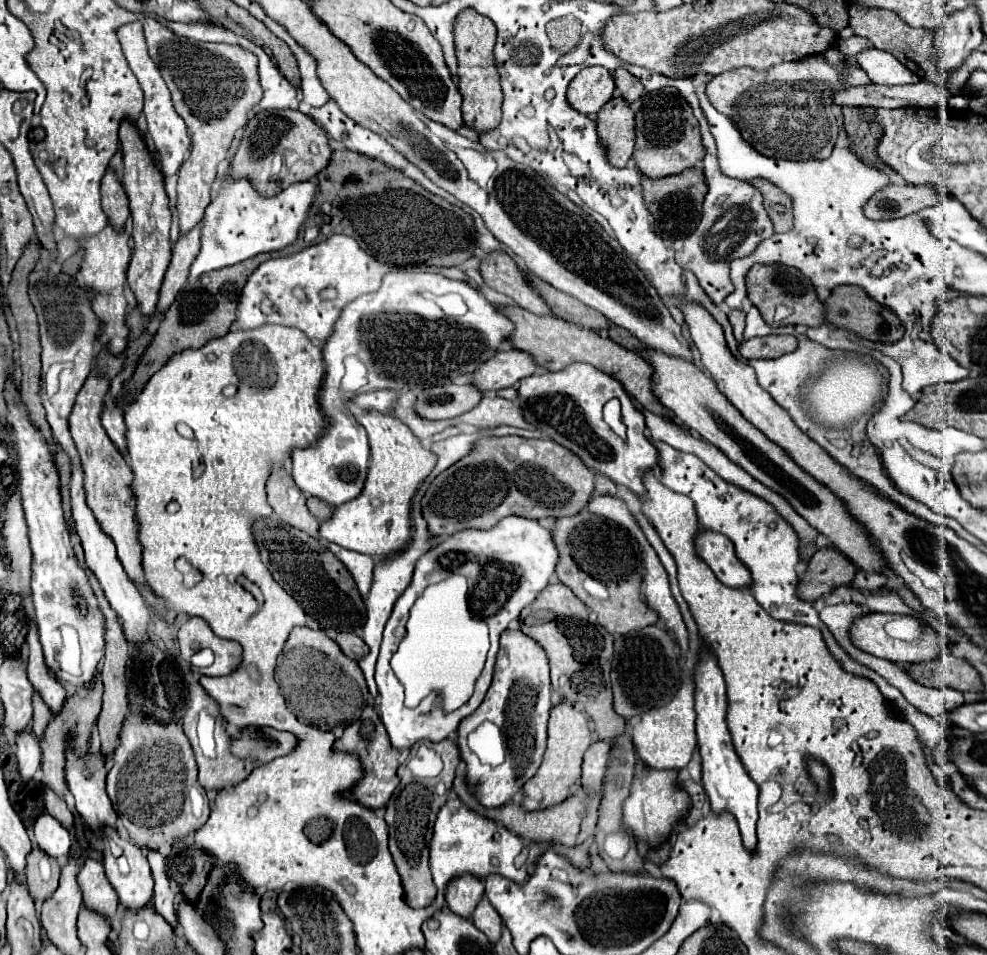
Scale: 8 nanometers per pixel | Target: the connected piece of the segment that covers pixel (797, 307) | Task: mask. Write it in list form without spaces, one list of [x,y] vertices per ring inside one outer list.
[[[755,265],[747,275],[747,289],[749,289],[751,303],[759,309],[759,313],[767,325],[773,325],[773,313],[775,313],[777,305],[787,305],[795,311],[793,325],[797,325],[797,323],[807,325],[807,327],[823,325],[823,303],[817,299],[811,281],[807,281],[807,277],[801,275],[799,271],[795,271],[793,267]]]

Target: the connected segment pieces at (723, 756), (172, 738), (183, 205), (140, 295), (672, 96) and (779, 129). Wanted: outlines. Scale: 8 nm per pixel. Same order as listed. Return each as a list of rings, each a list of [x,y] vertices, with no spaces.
[[[709,649],[701,653],[701,661],[697,665],[695,673],[695,711],[697,711],[697,743],[699,753],[703,759],[703,787],[711,801],[713,811],[729,811],[735,815],[743,843],[749,851],[755,851],[757,835],[755,835],[755,823],[757,823],[757,795],[759,789],[753,783],[753,779],[747,775],[745,767],[741,767],[741,761],[733,749],[731,735],[727,729],[727,695],[725,695],[725,681],[723,673],[717,667],[715,657]]]
[[[129,709],[119,731],[119,741],[113,753],[113,767],[107,775],[107,795],[115,811],[119,811],[119,819],[123,821],[131,841],[143,849],[159,849],[161,845],[169,845],[175,839],[185,839],[191,831],[199,829],[209,819],[207,795],[197,781],[197,765],[189,739],[173,719],[163,721],[153,713]]]
[[[151,17],[143,21],[143,33],[149,57],[159,67],[171,91],[175,111],[185,119],[191,133],[191,155],[183,161],[177,181],[179,225],[181,233],[187,233],[203,219],[217,167],[231,147],[233,133],[247,123],[247,111],[261,99],[263,91],[257,75],[257,57],[235,45],[199,43],[177,37]]]
[[[123,123],[119,131],[121,151],[123,151],[123,187],[129,197],[129,209],[133,217],[133,231],[131,237],[135,241],[133,257],[129,263],[127,279],[129,287],[135,293],[135,301],[139,305],[139,311],[149,317],[157,313],[157,299],[159,289],[163,283],[163,275],[167,271],[167,265],[171,261],[171,243],[169,243],[169,227],[171,227],[171,211],[169,211],[169,199],[165,193],[165,183],[159,179],[159,171],[155,171],[155,161],[139,135],[137,127],[131,123]]]
[[[675,87],[657,89],[645,93],[635,109],[635,151],[633,159],[637,169],[649,179],[661,179],[679,175],[685,169],[699,167],[705,149],[701,145],[701,133],[691,107],[675,91]]]
[[[809,55],[799,63],[781,63],[779,67],[771,67],[767,73],[751,71],[749,67],[725,71],[709,81],[707,97],[717,111],[733,119],[743,139],[761,155],[809,161],[827,159],[831,155],[839,133],[839,123],[831,113],[833,91],[853,85],[871,85],[867,73],[855,63],[849,67],[847,77],[841,79],[821,55]]]

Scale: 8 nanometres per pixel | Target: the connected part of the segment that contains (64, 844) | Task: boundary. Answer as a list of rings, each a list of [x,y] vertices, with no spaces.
[[[45,809],[39,813],[33,831],[35,831],[37,845],[43,851],[47,851],[47,855],[61,859],[69,853],[71,837],[69,837],[67,827],[63,823],[59,823],[55,817],[51,817]]]

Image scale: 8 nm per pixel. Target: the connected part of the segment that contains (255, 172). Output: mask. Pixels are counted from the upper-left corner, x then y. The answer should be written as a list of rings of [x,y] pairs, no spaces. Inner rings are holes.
[[[265,109],[249,119],[237,153],[231,159],[229,175],[233,179],[249,179],[257,193],[261,193],[263,197],[271,197],[291,183],[315,177],[323,167],[327,167],[329,159],[331,147],[327,143],[327,133],[311,117],[293,109]],[[275,153],[283,157],[283,169],[279,175],[271,175],[271,159]]]

